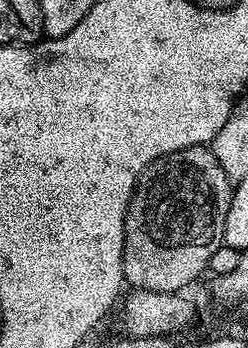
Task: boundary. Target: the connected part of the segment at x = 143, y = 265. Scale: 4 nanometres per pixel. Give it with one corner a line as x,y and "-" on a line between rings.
209,146
189,147
188,149
180,149
176,153
168,153
164,157
160,157
152,165
148,165
144,169
142,176
138,178
138,183
134,186
134,196
130,198
130,204
126,210
126,228
124,229
124,253
122,254
122,278
131,288
140,291
172,291
181,292
182,287
186,287
189,283
194,283
203,274
207,274
210,258
212,253
216,253
216,249
223,246
222,230
224,229
224,221
228,217
228,205
230,204
230,196
232,194
232,181
224,173
224,169
220,169
220,161
216,161
213,150

